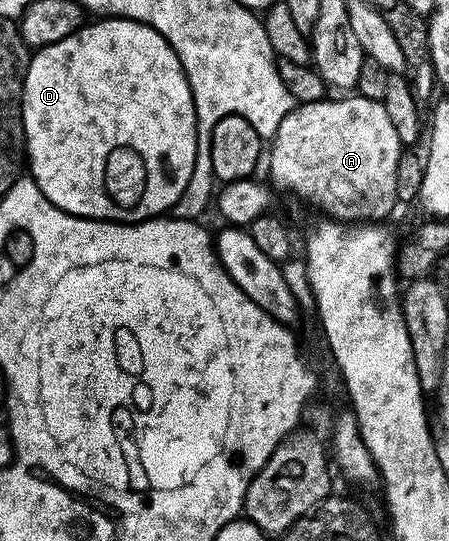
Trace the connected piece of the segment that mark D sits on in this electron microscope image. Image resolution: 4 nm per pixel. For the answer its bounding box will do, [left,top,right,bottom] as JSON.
[21,17,197,223]

